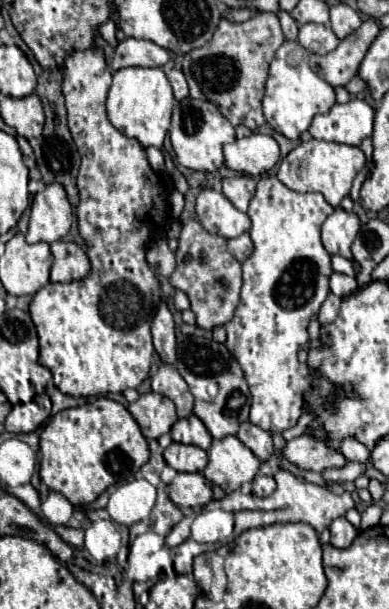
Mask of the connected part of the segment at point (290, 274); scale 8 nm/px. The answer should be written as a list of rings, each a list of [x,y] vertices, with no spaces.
[[[265,175],[257,183],[257,193],[249,203],[247,215],[251,217],[251,241],[253,253],[247,261],[241,263],[243,267],[243,287],[241,299],[233,313],[233,319],[227,321],[227,349],[239,361],[249,391],[251,391],[251,413],[249,421],[259,425],[269,433],[281,433],[297,423],[303,413],[303,397],[311,389],[311,367],[299,361],[299,349],[309,351],[309,333],[307,325],[319,313],[319,307],[331,293],[329,279],[333,275],[331,269],[331,255],[321,245],[319,229],[321,223],[333,213],[335,209],[323,199],[321,193],[297,193],[285,187],[277,177]]]

